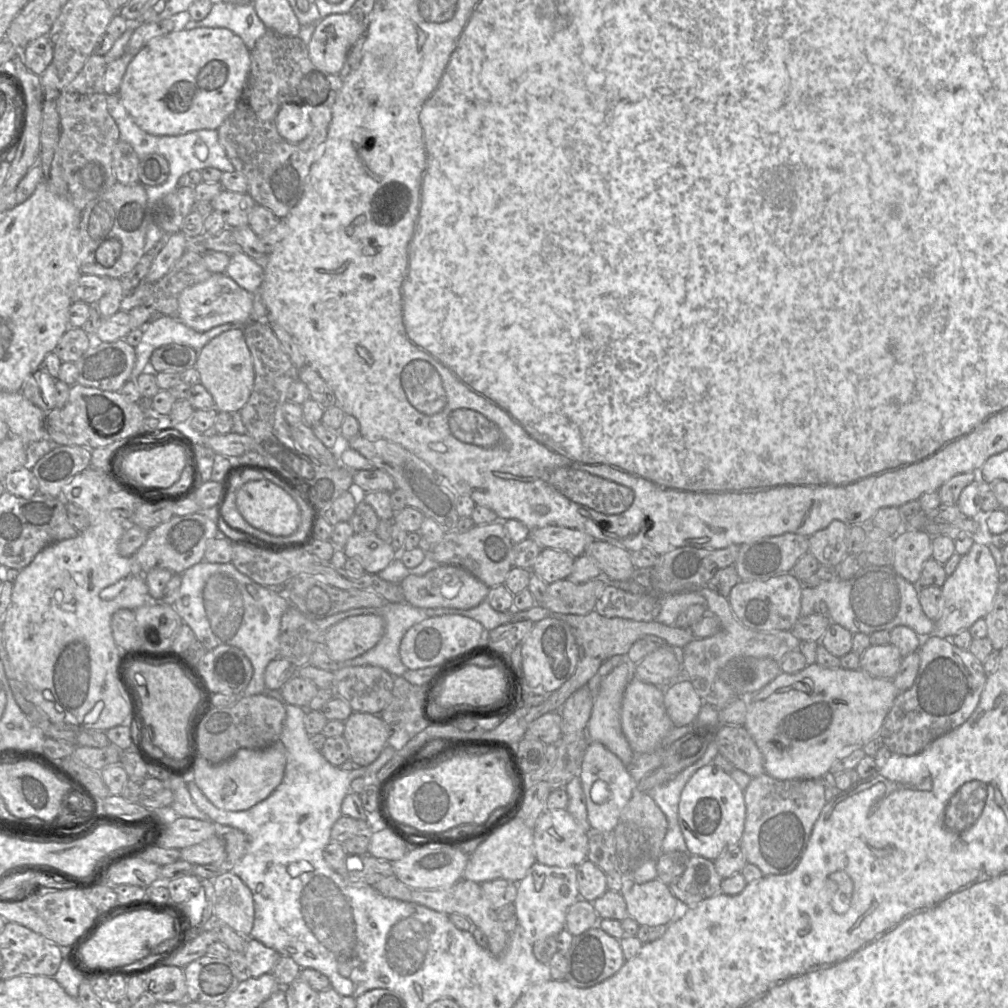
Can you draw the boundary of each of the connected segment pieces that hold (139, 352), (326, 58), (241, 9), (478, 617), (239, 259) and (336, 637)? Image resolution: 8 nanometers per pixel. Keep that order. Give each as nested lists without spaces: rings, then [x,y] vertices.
[[[161,316],[150,319],[143,328],[141,342],[135,347],[136,361],[130,379],[136,379],[150,367],[150,357],[154,350],[167,344],[177,343],[191,347],[199,354],[203,347],[221,333],[243,328],[243,324],[223,324],[205,332],[198,332],[182,323],[178,318]]]
[[[350,12],[334,13],[322,18],[316,24],[312,39],[308,44],[312,63],[328,73],[339,74],[352,45],[361,36],[366,36],[367,26],[355,19]]]
[[[221,1],[213,4],[210,13],[201,21],[189,20],[185,29],[227,28],[238,35],[249,51],[257,40],[267,31],[267,27],[258,17],[253,4],[233,4]]]
[[[487,600],[478,606],[463,610],[455,608],[427,608],[421,609],[427,617],[443,615],[461,615],[472,618],[479,622],[485,629],[486,633],[490,632],[501,625],[514,622],[514,611],[498,612],[494,610]]]
[[[243,252],[231,255],[225,272],[239,286],[250,293],[257,293],[264,280],[262,262],[257,262]]]
[[[350,616],[323,632],[323,645],[332,660],[343,664],[374,647],[384,630],[385,622],[380,616]]]

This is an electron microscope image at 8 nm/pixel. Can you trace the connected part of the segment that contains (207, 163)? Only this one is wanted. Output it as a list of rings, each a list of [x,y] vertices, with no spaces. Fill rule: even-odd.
[[[107,95],[107,108],[111,117],[116,122],[119,132],[120,140],[129,143],[137,156],[144,158],[148,154],[159,154],[163,156],[169,163],[169,177],[159,186],[146,187],[146,194],[150,207],[157,203],[164,196],[169,194],[174,189],[178,188],[178,179],[184,174],[189,173],[192,170],[202,171],[204,168],[217,168],[222,172],[233,172],[235,168],[222,145],[219,142],[217,130],[197,130],[178,136],[167,135],[151,135],[142,130],[129,115],[125,107],[123,106],[119,96]]]

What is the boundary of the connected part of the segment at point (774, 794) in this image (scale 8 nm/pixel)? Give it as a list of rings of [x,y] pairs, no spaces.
[[[767,773],[753,777],[744,790],[746,819],[739,843],[747,863],[756,865],[764,876],[791,872],[801,860],[813,826],[826,804],[824,792],[825,788],[821,779],[780,780]]]

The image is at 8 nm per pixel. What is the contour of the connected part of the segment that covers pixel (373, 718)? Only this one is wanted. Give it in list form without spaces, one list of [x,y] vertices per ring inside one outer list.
[[[352,712],[344,722],[343,737],[349,748],[349,759],[357,767],[374,762],[389,738],[389,727],[380,715]]]

